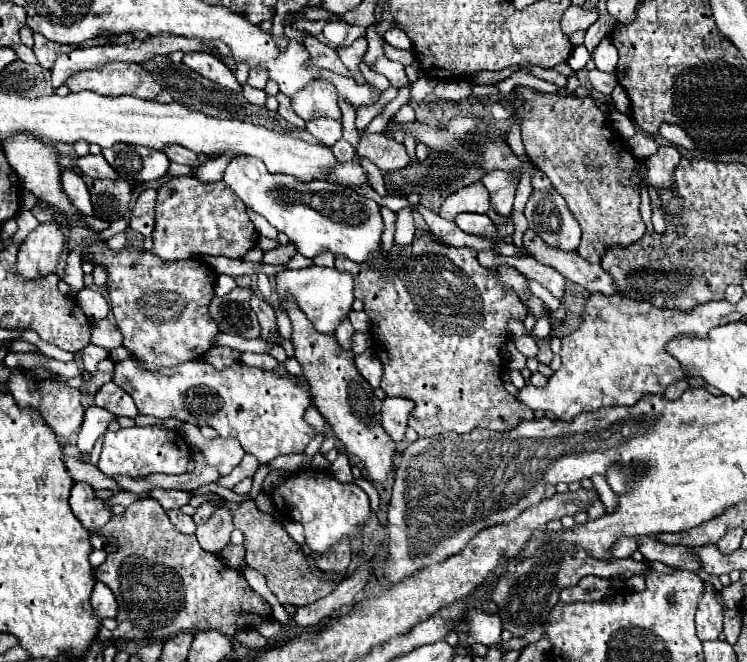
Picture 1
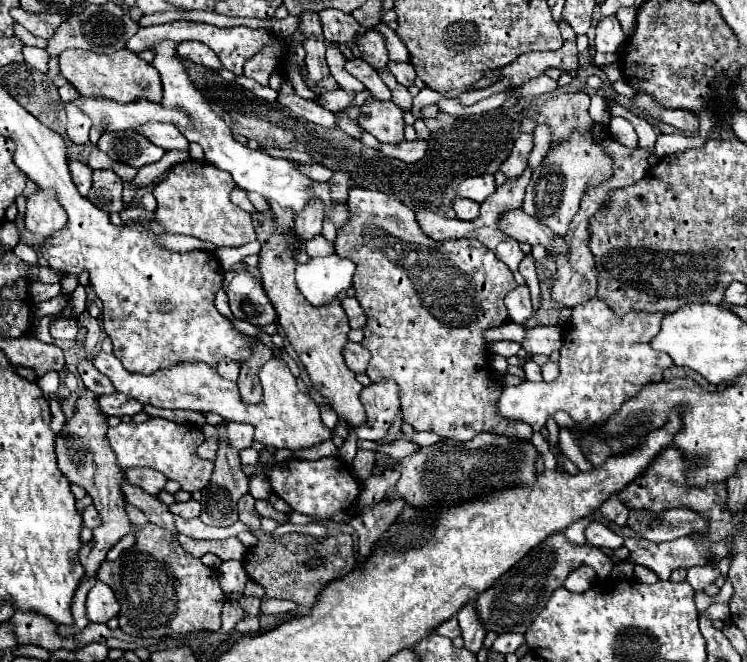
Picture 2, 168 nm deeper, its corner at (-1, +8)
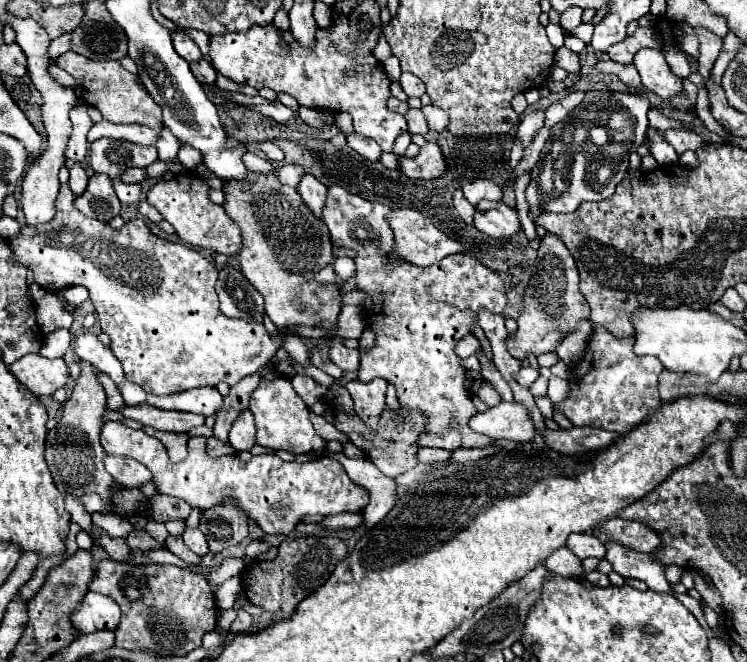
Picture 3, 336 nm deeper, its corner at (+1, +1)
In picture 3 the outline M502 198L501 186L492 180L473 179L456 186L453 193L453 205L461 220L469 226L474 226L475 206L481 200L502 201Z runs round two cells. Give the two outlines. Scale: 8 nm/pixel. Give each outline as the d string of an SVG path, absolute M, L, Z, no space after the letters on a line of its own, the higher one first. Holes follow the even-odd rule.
M487 178L468 180L460 187L472 206L477 206L481 200L502 201L503 198L501 186Z
M460 185L456 186L453 193L453 205L457 215L460 215L461 220L465 224L469 224L469 226L474 226L475 206L472 206L468 202L468 199L465 198Z

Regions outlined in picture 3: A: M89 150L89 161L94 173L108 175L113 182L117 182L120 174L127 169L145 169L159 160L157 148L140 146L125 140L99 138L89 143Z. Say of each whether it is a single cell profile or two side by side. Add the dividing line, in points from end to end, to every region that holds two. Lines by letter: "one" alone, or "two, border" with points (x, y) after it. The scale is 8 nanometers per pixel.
A: one

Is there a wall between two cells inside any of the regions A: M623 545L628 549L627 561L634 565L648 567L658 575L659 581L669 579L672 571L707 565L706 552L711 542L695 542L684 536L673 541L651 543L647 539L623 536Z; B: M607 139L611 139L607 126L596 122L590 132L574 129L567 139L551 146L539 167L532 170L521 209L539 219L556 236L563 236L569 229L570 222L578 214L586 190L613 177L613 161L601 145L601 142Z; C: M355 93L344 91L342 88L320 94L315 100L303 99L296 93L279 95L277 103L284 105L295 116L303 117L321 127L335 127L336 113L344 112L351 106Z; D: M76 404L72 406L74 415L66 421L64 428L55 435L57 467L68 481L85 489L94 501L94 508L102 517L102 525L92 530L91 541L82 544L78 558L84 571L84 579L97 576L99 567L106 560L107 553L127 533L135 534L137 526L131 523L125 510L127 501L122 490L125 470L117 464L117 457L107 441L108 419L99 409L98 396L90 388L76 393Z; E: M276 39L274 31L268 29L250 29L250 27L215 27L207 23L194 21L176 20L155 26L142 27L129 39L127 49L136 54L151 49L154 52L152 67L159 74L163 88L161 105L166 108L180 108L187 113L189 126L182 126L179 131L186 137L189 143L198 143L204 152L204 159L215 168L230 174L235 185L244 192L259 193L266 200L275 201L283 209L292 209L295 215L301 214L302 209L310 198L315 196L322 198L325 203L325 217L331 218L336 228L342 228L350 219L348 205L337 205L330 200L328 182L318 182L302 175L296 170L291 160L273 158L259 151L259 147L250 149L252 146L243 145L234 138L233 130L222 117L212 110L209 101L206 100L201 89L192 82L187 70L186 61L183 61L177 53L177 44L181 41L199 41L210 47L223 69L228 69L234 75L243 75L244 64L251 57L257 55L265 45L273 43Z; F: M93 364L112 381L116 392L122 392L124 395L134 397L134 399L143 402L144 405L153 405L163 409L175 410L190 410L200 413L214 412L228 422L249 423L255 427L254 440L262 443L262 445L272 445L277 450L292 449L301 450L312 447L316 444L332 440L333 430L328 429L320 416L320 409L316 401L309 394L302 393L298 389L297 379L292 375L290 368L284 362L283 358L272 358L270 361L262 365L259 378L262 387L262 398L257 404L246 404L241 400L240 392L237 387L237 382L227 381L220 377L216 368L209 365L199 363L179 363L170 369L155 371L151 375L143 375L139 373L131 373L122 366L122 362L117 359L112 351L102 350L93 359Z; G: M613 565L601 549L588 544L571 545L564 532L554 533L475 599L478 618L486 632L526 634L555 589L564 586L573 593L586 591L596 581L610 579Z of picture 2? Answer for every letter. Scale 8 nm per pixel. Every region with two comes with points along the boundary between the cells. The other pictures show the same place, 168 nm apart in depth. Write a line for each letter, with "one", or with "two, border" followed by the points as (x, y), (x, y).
A: one
B: one
C: two, border (315, 99), (323, 108), (330, 110), (334, 114)
D: one
E: two, border (177, 43), (163, 38), (150, 48)
F: one
G: two, border (598, 580), (595, 571), (584, 563), (575, 568), (565, 578), (564, 585)

